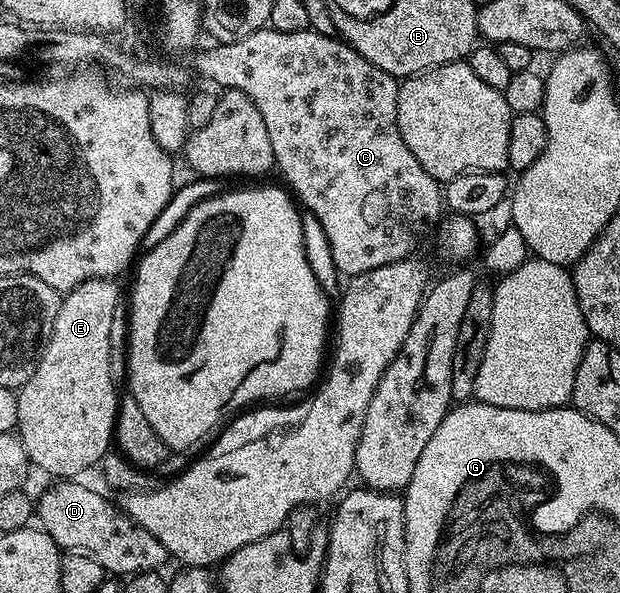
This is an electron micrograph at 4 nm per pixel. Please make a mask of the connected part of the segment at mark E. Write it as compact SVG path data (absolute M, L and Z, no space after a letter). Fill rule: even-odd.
M89 279L61 296L56 313L56 321L52 325L52 337L40 357L40 365L36 365L36 373L28 377L26 384L17 392L18 397L18 425L16 434L22 438L24 449L28 453L31 464L42 471L47 471L54 477L78 477L81 471L93 468L104 457L104 453L111 450L112 440L115 438L115 419L118 415L120 391L114 388L114 371L110 368L110 334L114 331L114 318L118 315L118 287L114 279Z

